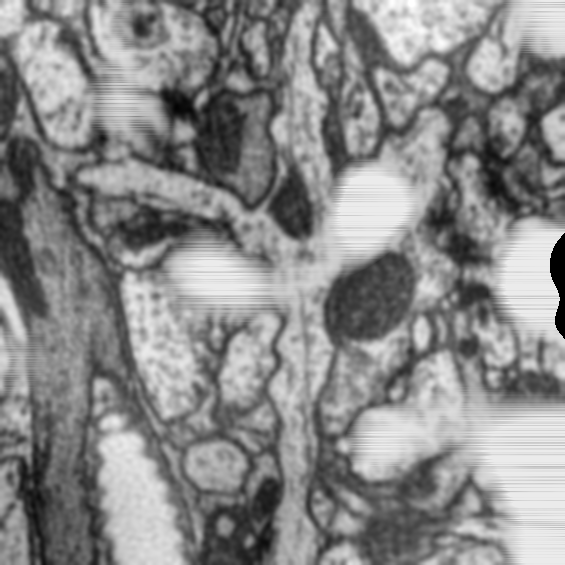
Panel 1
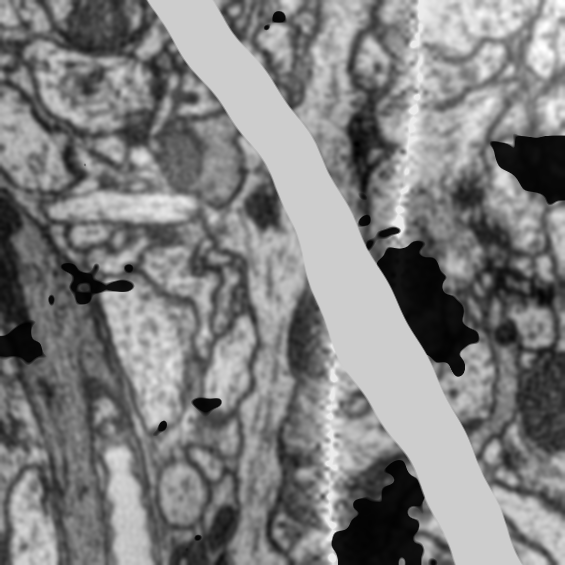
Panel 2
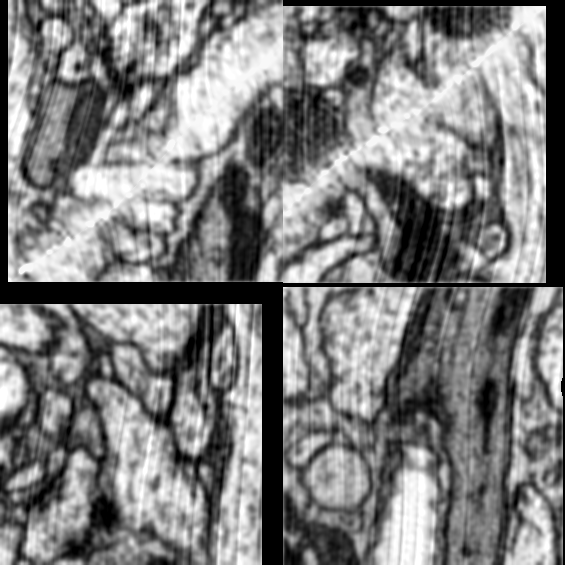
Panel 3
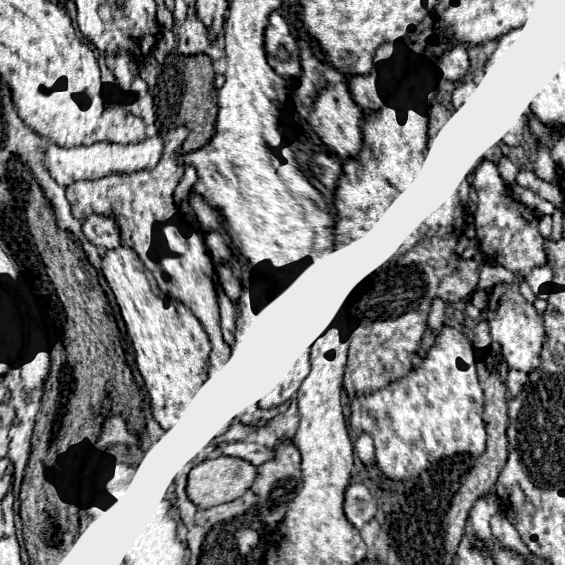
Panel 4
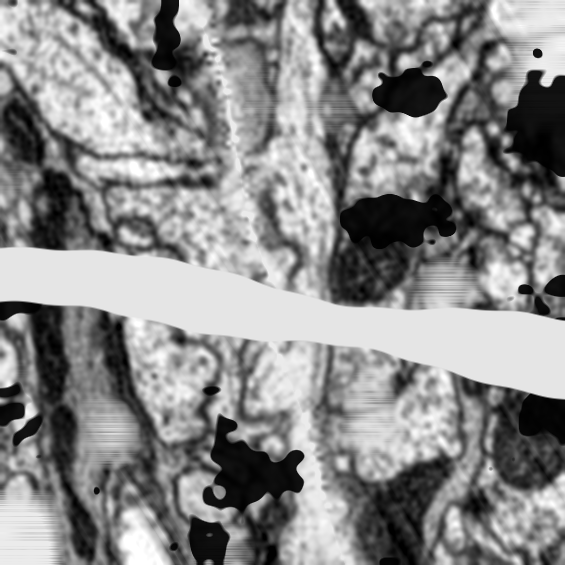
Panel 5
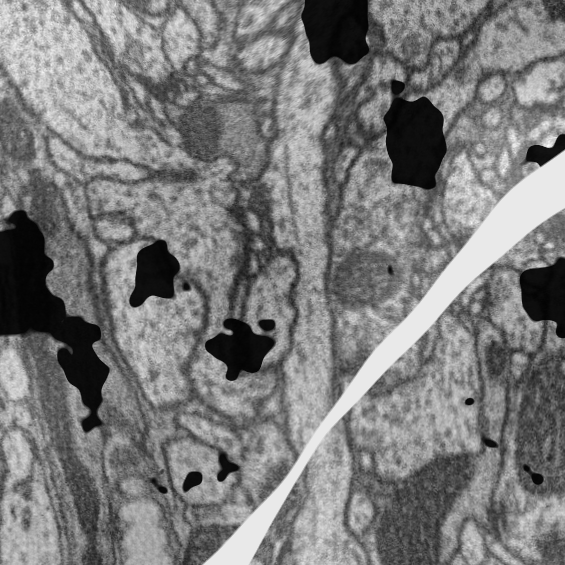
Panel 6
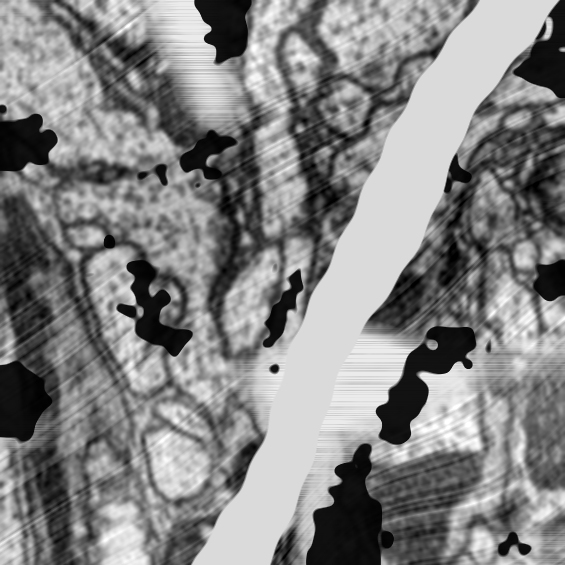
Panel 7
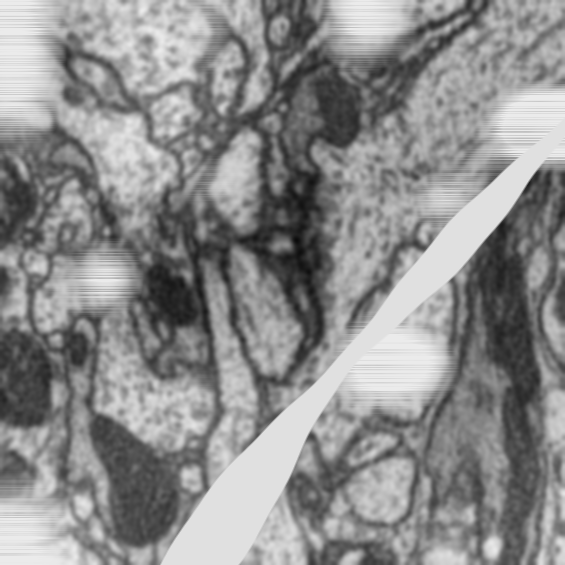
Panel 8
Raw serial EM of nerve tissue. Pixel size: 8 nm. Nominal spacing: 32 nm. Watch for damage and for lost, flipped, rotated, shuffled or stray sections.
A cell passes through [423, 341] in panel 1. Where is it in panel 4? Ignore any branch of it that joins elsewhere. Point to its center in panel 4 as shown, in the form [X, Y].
[438, 320]

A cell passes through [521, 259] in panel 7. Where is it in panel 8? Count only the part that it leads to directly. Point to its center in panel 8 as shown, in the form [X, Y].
[36, 263]

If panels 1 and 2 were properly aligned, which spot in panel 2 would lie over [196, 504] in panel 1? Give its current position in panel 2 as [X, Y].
[164, 537]

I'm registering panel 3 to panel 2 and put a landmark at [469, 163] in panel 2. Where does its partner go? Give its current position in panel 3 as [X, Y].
[113, 485]

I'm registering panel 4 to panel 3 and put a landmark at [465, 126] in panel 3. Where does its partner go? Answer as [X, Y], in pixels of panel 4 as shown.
[370, 383]

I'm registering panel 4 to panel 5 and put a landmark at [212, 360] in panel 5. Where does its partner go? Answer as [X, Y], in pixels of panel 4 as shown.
[200, 336]

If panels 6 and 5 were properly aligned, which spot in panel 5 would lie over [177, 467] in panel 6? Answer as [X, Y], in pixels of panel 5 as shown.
[185, 495]

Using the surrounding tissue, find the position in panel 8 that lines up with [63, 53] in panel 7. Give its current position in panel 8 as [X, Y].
[460, 62]

